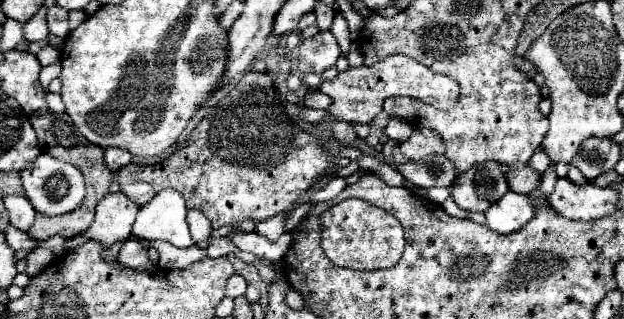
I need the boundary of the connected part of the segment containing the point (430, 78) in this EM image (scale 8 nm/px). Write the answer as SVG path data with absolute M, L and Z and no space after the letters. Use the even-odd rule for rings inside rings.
M402 54L388 56L386 60L376 62L374 66L360 66L360 68L344 70L336 78L322 82L320 90L334 100L328 110L332 118L344 120L344 122L362 122L362 124L368 124L382 110L382 102L390 96L412 96L440 110L448 110L456 104L458 94L460 94L456 80L444 74L436 74L424 64L416 62L414 58L406 58Z

